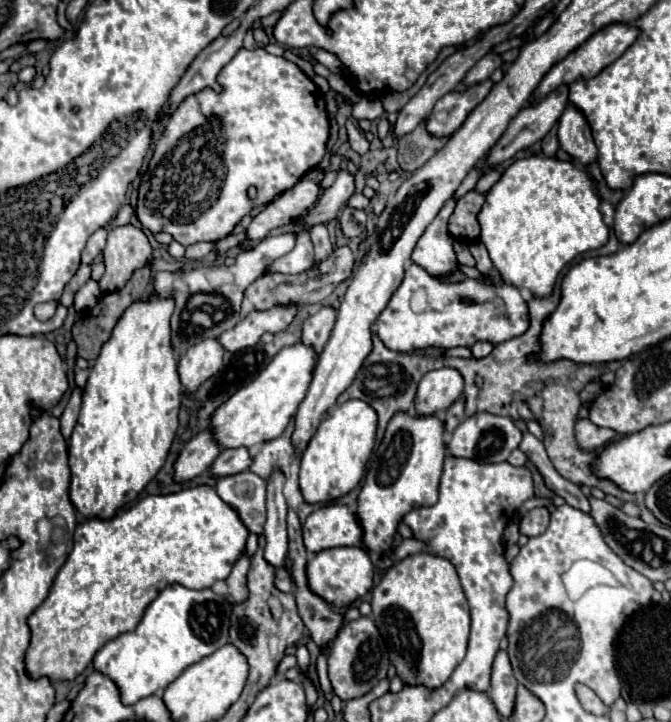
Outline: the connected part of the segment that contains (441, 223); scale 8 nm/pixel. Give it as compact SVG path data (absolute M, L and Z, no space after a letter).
M450 198L438 212L434 222L426 228L412 252L412 262L442 282L462 282L466 278L462 270L458 270L458 258L452 248L452 236L448 234L448 218L454 206L456 198Z

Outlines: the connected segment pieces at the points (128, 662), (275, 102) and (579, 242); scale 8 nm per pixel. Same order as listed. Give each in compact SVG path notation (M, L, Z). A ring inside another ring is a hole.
M170 584L146 608L134 632L124 632L98 650L94 656L94 668L120 686L124 704L136 704L140 698L162 692L188 666L228 644L232 606L232 600L210 588L190 590L182 584Z
M256 46L254 50L246 50L246 48L240 48L234 58L218 72L216 76L216 82L220 84L220 92L216 92L214 88L204 88L188 98L184 98L180 102L180 106L174 110L174 114L170 116L168 124L166 124L166 130L162 134L162 138L156 142L156 148L154 148L154 154L152 154L152 160L148 164L148 170L146 174L142 176L142 184L140 184L140 194L138 194L138 206L136 206L136 214L142 222L144 228L152 230L152 234L164 230L168 234L172 234L174 240L178 240L182 246L190 246L194 242L218 242L222 238L226 238L234 226L246 216L252 212L252 208L256 206L262 206L262 204L268 204L278 192L284 192L288 188L292 188L308 170L312 170L324 156L326 152L326 142L328 142L328 136L330 136L330 122L328 122L328 112L326 112L326 100L324 100L324 94L318 90L318 86L294 64L294 62L288 62L286 58L282 56L272 56L268 54L264 48ZM254 186L256 188L256 198L250 198L248 196L248 188Z
M530 156L524 160L516 160L510 168L504 170L502 180L488 190L488 198L480 210L480 242L488 248L494 268L502 274L502 278L516 286L526 288L538 298L546 298L552 294L558 274L570 260L578 254L602 248L608 242L608 226L604 224L604 216L600 212L600 198L594 192L590 176L576 168L572 162L548 158L548 156Z

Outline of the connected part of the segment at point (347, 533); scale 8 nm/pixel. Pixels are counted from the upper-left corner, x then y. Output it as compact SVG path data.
M328 504L314 510L302 526L308 552L336 546L362 546L362 526L344 504Z

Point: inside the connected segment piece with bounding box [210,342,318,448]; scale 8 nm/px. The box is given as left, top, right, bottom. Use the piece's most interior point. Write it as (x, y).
(261, 410)

